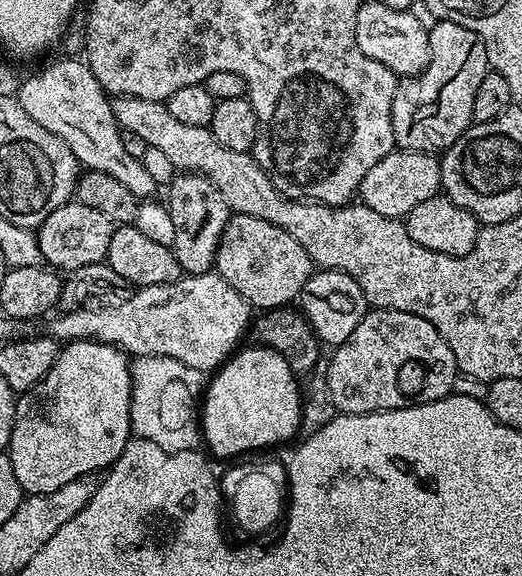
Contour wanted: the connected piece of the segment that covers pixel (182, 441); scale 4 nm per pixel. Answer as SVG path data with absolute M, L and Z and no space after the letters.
M140 356L133 361L130 382L130 427L134 436L156 442L165 452L188 452L203 443L200 401L204 373L176 358Z

